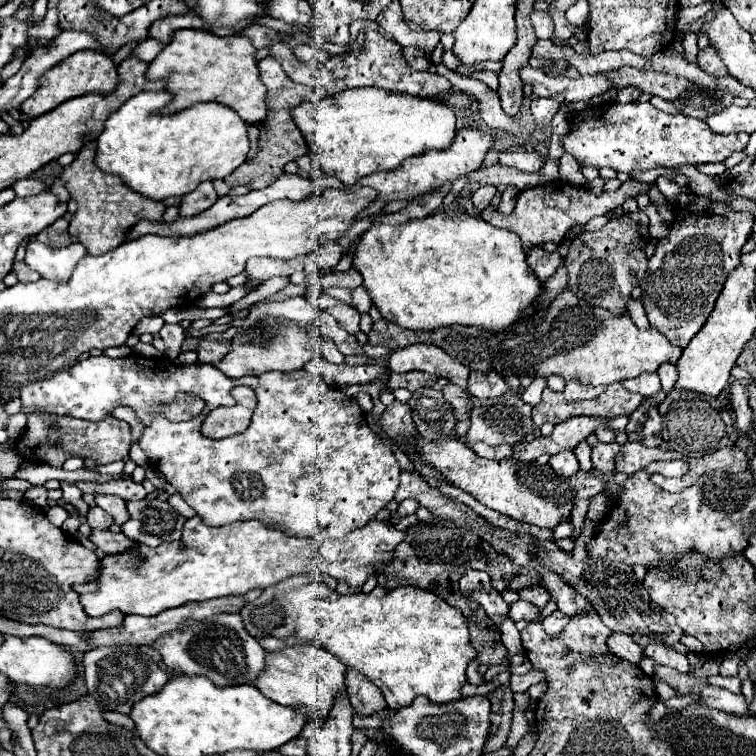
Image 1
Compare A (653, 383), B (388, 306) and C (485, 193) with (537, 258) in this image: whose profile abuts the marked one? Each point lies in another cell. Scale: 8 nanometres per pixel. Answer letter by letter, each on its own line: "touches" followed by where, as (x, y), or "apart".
A: apart
B: touches (531, 268)
C: apart

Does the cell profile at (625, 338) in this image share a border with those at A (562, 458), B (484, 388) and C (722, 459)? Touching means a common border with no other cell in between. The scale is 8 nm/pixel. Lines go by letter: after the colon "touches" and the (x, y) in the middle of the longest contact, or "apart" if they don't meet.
A: apart
B: touches (498, 373)
C: apart

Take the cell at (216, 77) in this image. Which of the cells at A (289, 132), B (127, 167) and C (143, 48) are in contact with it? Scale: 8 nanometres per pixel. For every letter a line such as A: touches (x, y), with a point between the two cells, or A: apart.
A: touches (265, 92)
B: touches (198, 103)
C: touches (156, 55)

